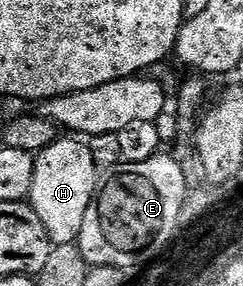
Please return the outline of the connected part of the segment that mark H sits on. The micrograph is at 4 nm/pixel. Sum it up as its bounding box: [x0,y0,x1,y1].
[27,139,99,246]

